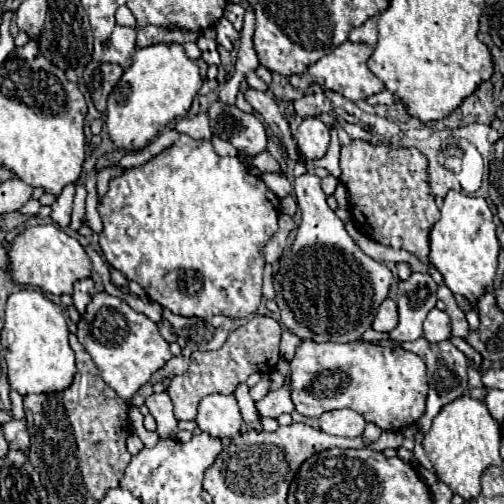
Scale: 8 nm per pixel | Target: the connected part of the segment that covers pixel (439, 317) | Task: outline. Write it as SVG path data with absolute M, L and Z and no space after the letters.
M437 307L429 311L425 323L423 323L423 337L429 343L441 343L451 337L451 325L449 315L445 311L439 311Z

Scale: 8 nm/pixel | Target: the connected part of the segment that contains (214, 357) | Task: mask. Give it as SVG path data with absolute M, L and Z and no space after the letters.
M255 315L245 325L235 329L225 345L217 351L195 351L191 355L191 363L187 373L177 375L171 379L167 393L175 405L177 419L195 419L197 405L205 395L211 393L235 393L237 385L243 383L251 373L273 371L275 363L279 361L279 339L281 339L281 325L271 317Z

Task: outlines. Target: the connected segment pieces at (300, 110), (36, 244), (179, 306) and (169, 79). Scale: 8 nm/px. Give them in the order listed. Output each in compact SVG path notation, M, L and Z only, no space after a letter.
M315 91L295 101L295 113L301 117L315 117L319 113L329 113L329 109L331 109L331 103L327 103L327 97L323 91Z
M53 223L27 227L23 233L19 233L9 245L7 259L13 283L39 287L43 293L53 293L53 295L63 295L63 293L71 295L73 283L77 279L85 279L91 275L91 261L81 243Z
M179 135L179 139L151 157L145 165L125 169L109 181L109 191L99 201L103 231L99 245L107 263L119 269L129 281L143 287L151 301L183 317L247 317L261 303L263 245L277 233L279 197L267 189L261 177L253 175L237 157L219 157L205 139Z
M155 43L137 49L131 67L123 71L107 99L107 131L111 141L125 151L145 147L167 123L189 111L201 85L199 65L187 57L181 43Z

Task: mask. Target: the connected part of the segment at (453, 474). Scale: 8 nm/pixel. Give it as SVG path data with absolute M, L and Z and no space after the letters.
M467 395L449 403L441 413L433 419L431 431L423 439L425 453L433 463L437 477L465 501L481 495L481 473L493 465L501 465L503 459L499 455L501 445L501 427L493 421L483 401L475 401Z

